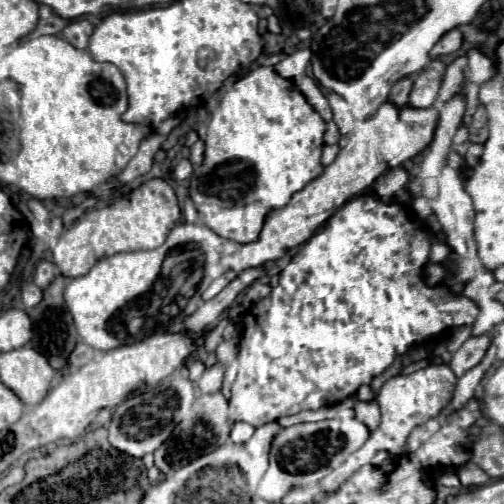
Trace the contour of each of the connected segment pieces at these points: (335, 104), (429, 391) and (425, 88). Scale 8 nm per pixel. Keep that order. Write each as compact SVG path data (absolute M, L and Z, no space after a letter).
M328 92L328 100L330 100L330 106L332 106L332 110L334 110L334 122L338 124L340 132L342 132L342 134L352 132L352 128L354 128L354 118L352 118L352 114L348 112L348 104L346 104L340 96L336 96L336 94L332 94L332 92Z
M446 364L428 366L428 368L408 374L408 376L390 378L378 390L378 404L380 404L380 412L382 412L380 426L376 430L369 430L368 442L344 461L352 466L352 474L358 472L362 466L372 464L372 459L378 450L386 450L390 454L400 454L404 450L408 434L416 426L424 424L426 420L436 418L442 412L442 408L452 400L456 382L458 382L458 378L454 376L454 372Z
M420 72L414 78L414 88L410 92L410 100L408 104L414 108L428 108L434 104L436 94L440 88L440 80L430 80L424 72Z

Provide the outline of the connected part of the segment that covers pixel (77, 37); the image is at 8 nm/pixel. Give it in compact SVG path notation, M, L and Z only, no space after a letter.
M76 20L64 28L64 38L76 48L88 48L88 40L94 32L94 26L88 20Z

